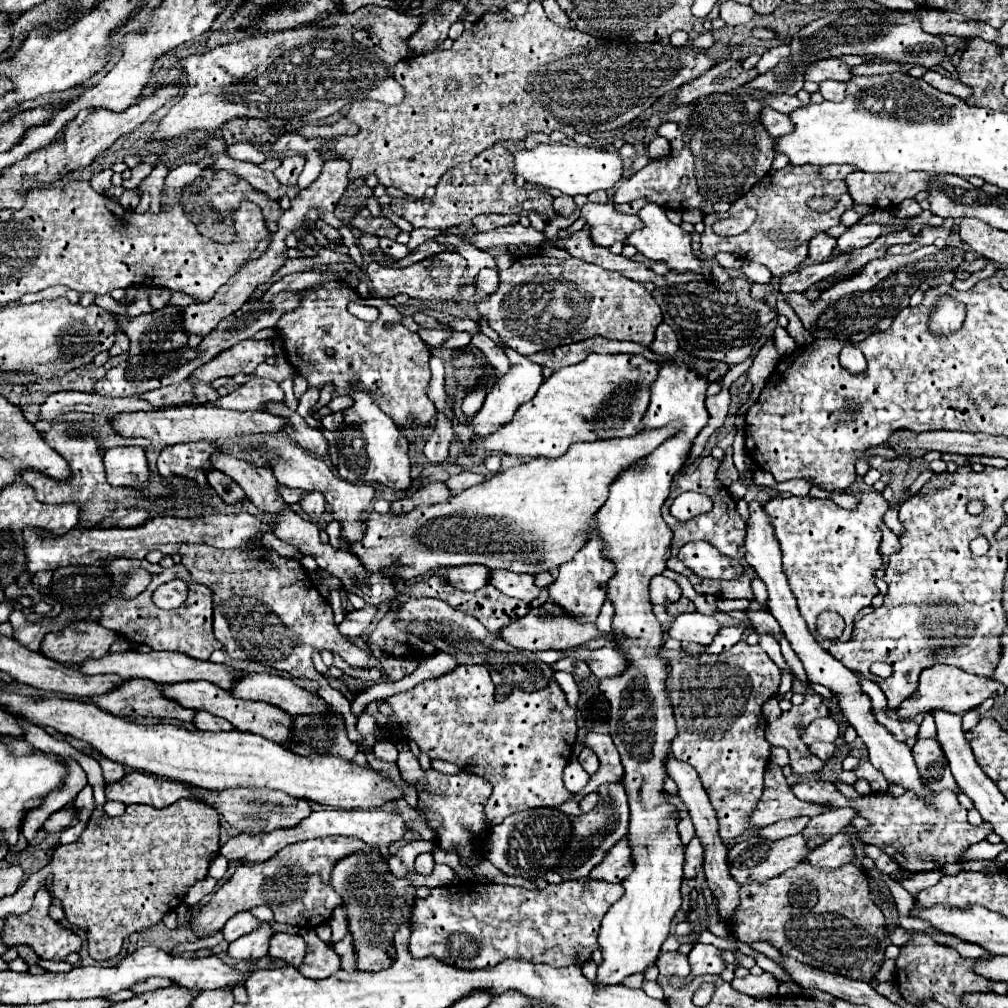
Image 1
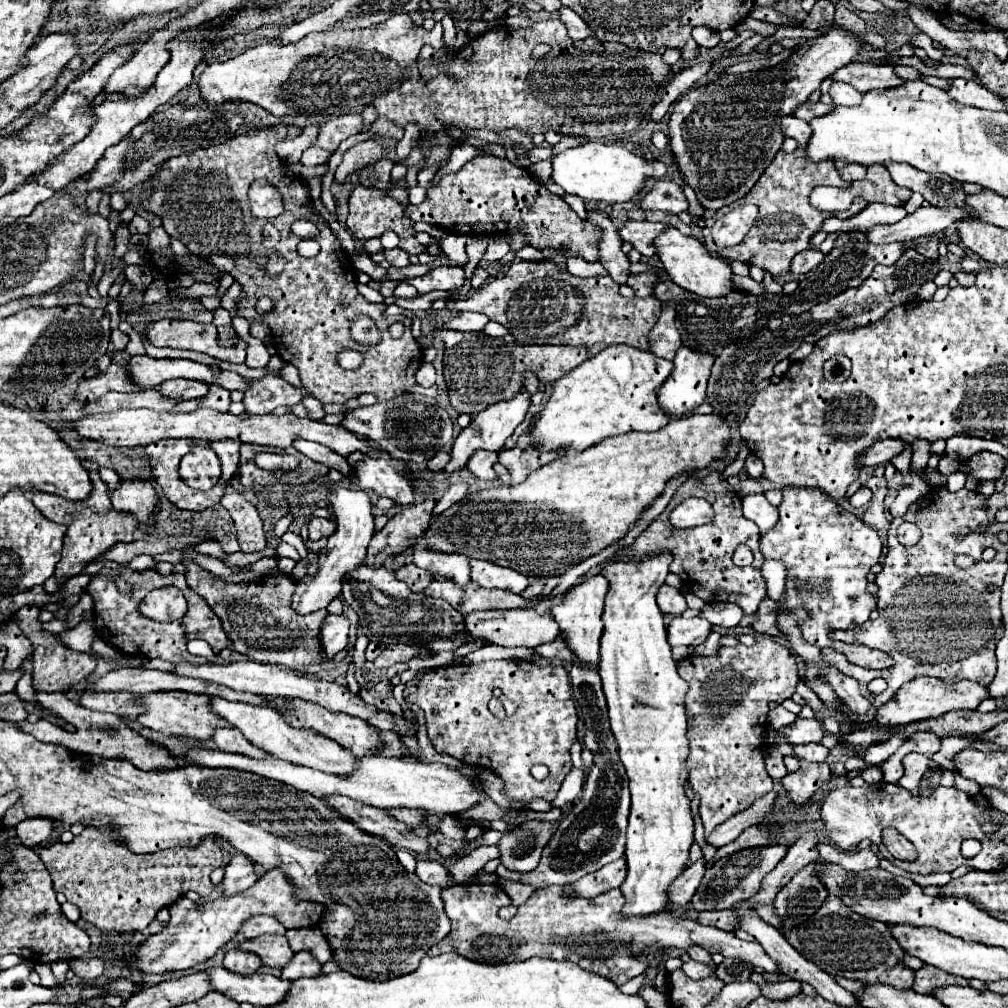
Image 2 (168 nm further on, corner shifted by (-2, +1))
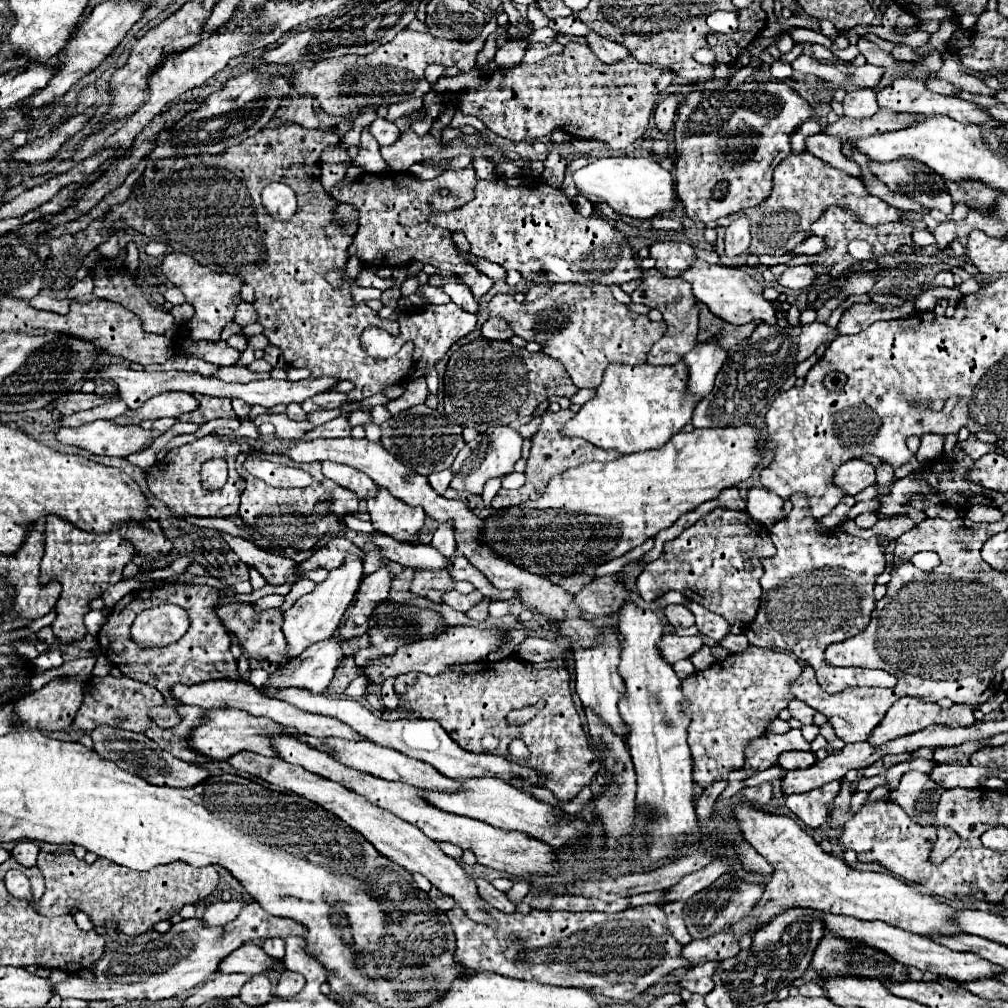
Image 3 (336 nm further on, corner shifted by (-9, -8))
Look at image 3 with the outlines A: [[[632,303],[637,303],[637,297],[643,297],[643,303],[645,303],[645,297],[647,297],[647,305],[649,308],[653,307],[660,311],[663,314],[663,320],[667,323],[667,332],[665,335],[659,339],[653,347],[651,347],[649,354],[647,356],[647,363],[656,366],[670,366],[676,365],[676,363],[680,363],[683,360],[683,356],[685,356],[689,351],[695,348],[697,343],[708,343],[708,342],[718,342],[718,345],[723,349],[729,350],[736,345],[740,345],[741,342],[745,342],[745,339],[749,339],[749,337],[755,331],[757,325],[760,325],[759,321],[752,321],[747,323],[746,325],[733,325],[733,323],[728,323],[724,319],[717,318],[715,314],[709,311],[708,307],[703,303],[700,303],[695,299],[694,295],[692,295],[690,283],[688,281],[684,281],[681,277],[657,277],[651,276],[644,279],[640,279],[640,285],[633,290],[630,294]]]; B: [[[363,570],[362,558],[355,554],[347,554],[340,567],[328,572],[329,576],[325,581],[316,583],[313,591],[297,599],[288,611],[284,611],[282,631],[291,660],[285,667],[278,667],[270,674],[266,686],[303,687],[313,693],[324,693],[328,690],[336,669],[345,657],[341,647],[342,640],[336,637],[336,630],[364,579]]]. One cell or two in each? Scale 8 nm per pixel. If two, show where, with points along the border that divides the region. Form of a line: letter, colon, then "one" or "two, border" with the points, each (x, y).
A: two, border (698, 302), (697, 334), (695, 338), (697, 342)
B: two, border (334, 635), (314, 642), (291, 659)

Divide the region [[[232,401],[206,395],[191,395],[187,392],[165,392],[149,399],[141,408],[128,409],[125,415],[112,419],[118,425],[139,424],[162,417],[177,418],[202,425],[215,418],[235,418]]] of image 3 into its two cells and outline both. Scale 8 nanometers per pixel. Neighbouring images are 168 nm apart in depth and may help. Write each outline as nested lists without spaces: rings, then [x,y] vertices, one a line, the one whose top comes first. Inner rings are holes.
[[[165,392],[149,399],[141,408],[128,409],[125,415],[112,419],[118,425],[139,424],[146,420],[162,417],[178,418],[181,414],[192,413],[197,409],[198,400],[187,392]]]
[[[194,395],[198,400],[198,406],[192,413],[181,414],[179,421],[188,421],[202,425],[215,418],[235,418],[232,401],[226,398],[210,397],[206,395]]]

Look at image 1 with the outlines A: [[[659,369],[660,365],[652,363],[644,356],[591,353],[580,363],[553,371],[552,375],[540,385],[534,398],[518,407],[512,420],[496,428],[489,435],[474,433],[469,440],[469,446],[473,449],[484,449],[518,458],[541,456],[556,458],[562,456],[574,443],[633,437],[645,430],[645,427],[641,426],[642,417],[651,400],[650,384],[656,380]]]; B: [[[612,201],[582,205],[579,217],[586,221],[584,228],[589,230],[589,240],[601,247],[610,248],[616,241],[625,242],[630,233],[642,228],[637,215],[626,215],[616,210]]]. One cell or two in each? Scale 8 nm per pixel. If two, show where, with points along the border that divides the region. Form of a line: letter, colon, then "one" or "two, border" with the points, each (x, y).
A: one
B: one

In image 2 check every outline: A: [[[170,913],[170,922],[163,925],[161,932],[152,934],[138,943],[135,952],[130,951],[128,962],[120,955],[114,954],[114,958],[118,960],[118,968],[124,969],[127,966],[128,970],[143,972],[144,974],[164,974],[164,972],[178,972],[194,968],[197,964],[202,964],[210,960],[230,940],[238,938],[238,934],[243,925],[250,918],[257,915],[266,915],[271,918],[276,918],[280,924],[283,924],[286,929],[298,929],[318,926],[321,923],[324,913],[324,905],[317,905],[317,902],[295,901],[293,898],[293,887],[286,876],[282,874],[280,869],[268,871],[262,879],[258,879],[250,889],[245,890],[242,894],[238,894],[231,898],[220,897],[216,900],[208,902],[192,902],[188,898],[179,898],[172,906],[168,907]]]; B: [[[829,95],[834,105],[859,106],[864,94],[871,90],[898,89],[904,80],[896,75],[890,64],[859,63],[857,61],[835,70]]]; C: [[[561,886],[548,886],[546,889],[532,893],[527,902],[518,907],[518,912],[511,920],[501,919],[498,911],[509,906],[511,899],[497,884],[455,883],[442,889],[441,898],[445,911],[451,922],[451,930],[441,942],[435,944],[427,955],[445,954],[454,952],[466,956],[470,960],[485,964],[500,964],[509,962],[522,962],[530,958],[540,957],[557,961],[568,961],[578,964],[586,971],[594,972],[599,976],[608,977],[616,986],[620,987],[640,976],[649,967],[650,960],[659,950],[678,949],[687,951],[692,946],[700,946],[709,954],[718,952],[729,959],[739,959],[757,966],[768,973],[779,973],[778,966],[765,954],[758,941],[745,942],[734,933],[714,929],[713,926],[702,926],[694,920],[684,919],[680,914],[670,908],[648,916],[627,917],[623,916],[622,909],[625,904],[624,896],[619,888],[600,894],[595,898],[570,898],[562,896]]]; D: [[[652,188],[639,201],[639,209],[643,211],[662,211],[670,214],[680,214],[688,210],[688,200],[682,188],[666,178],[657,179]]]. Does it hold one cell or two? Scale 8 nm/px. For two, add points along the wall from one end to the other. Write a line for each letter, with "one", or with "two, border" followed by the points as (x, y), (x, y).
A: one
B: two, border (833, 81), (846, 81), (863, 94)
C: one
D: one

